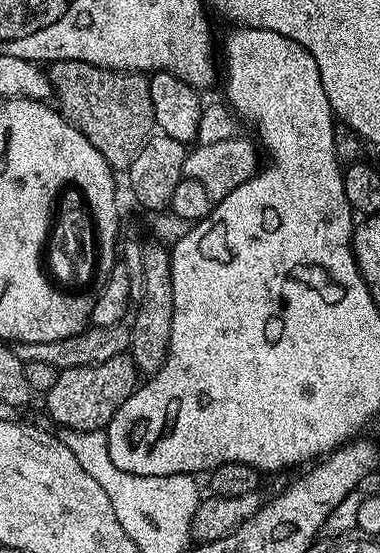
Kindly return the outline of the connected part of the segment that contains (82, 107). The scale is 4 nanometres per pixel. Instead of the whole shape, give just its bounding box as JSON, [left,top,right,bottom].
[49,61,155,171]

